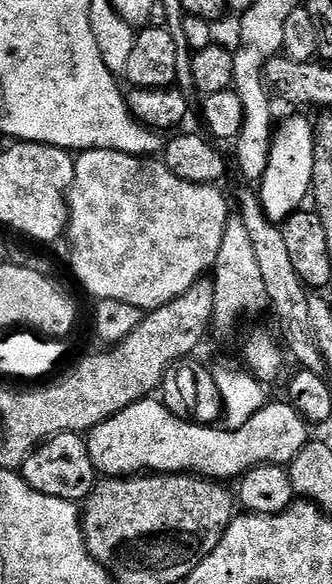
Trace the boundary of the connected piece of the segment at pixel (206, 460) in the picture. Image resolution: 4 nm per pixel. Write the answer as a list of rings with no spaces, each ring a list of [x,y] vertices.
[[[155,399],[138,400],[91,429],[86,437],[91,456],[102,471],[103,468],[107,471],[108,477],[181,472],[231,482],[262,464],[290,465],[312,439],[307,429],[308,419],[294,403],[264,403],[245,427],[228,430],[223,426],[200,424],[191,418],[182,420]]]

